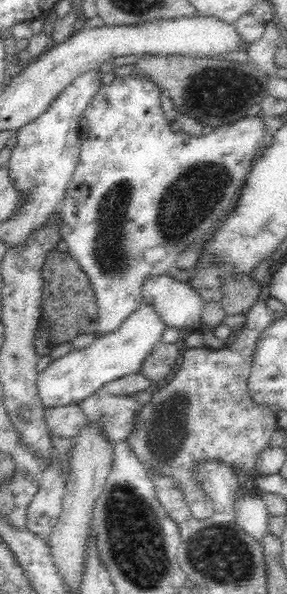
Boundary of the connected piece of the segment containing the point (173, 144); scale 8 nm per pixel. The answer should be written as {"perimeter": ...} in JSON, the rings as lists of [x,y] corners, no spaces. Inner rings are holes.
{"perimeter":[[[136,74],[116,76],[110,85],[101,86],[99,91],[89,101],[87,109],[84,111],[85,121],[87,121],[88,138],[81,141],[79,161],[73,171],[71,183],[67,187],[67,193],[63,195],[61,213],[61,240],[67,243],[67,252],[73,260],[77,261],[81,270],[87,275],[96,296],[98,313],[96,316],[95,335],[104,335],[119,329],[119,325],[129,317],[135,309],[143,302],[142,290],[144,284],[150,279],[161,275],[167,275],[168,270],[174,268],[181,252],[189,249],[197,241],[214,227],[214,223],[224,214],[225,210],[231,205],[235,191],[243,181],[247,179],[255,162],[255,151],[263,144],[265,137],[265,122],[263,116],[245,116],[231,125],[223,125],[206,130],[199,136],[189,136],[186,132],[171,131],[169,121],[165,120],[161,108],[161,90],[149,79],[140,77]]]}

